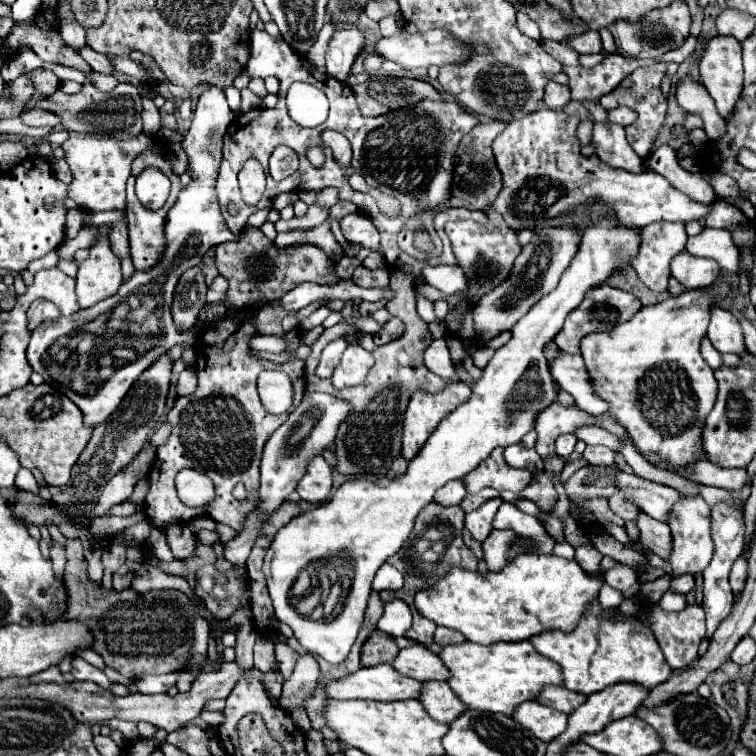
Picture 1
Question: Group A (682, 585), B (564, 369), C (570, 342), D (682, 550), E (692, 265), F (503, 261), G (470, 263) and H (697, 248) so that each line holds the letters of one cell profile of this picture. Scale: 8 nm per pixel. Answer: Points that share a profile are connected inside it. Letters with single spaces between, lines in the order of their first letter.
A
B
C
D
E
F G
H

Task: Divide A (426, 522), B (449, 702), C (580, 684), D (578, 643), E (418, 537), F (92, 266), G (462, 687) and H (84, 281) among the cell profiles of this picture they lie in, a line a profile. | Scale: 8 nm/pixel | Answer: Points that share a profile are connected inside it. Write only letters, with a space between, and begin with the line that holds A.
A E
B
C D
F H
G

